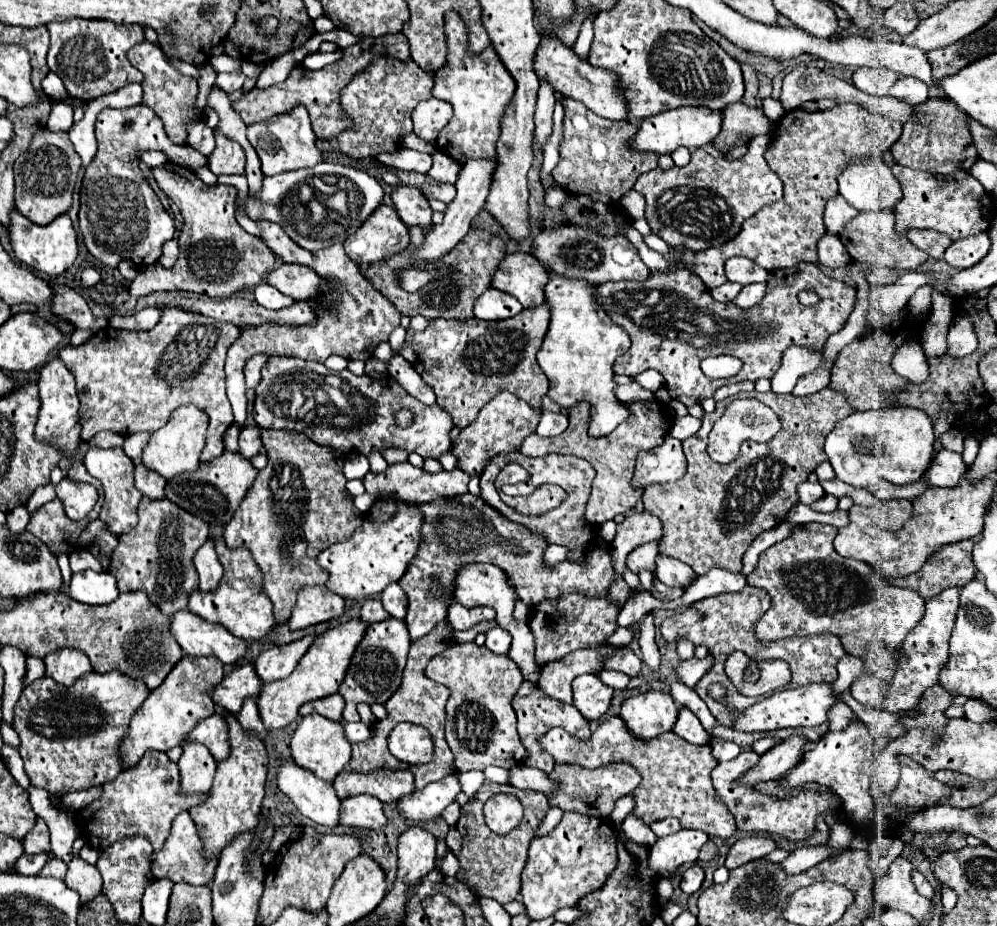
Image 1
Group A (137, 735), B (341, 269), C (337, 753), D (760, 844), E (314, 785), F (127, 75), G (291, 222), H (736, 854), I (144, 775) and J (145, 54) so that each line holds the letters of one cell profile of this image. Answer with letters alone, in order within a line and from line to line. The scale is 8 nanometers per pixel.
A
B
C
D H
E
F
G
I
J

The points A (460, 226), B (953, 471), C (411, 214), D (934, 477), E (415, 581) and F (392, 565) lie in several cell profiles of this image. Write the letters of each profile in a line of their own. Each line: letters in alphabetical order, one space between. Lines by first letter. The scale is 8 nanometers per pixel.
A
B D
C
E
F

